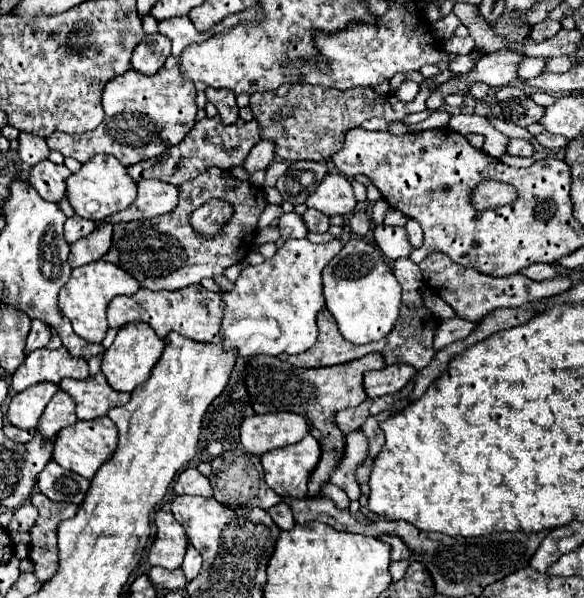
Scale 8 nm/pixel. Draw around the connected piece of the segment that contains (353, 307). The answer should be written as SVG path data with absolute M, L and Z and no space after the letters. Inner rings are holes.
M363 238L347 240L341 252L325 266L323 294L325 306L337 320L343 338L353 344L369 344L385 338L399 318L401 286L385 264L379 248Z

